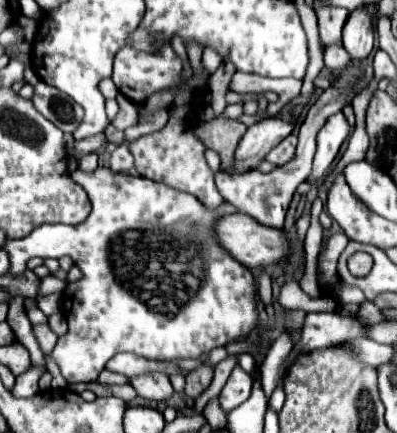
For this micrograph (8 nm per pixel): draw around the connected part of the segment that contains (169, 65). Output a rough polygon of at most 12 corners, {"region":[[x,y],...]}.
{"region":[[123,47],[113,83],[125,97],[181,85],[171,47],[141,53]]}

